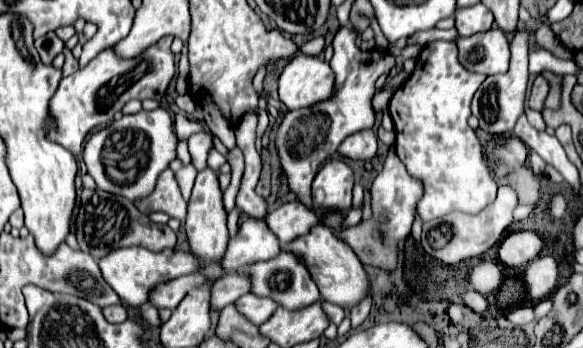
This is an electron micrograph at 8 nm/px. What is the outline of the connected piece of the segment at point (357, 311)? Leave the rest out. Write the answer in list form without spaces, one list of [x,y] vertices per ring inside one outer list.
[[[364,299],[362,305],[356,305],[356,307],[350,311],[352,329],[360,327],[360,325],[366,321],[366,317],[368,317],[368,313],[370,313],[370,305],[372,305],[372,301],[370,301],[370,299]]]

